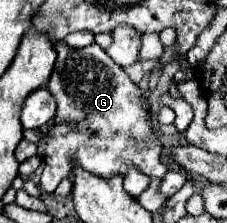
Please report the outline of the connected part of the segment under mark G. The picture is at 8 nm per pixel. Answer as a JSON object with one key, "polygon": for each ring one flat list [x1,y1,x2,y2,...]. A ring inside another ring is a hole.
{"polygon":[[54,43,54,47,56,47,58,57,54,63,54,71,46,83,46,89,56,99,56,125,52,127,52,131,48,133,48,139,46,139,44,171,42,171,42,179,40,179,40,189,46,193,54,193,54,189,58,187,58,183,64,177,72,179,74,177,72,161,78,161,86,171,100,175,100,177,110,177,116,173,124,175,130,167,136,167,150,177,162,179,168,171,168,167,164,165,164,159,162,159,162,143,152,133,148,105,142,99,140,89,130,81,130,77,122,71,122,67,118,67,106,55,106,51,96,43,82,47,82,49,74,49,64,43]]}

